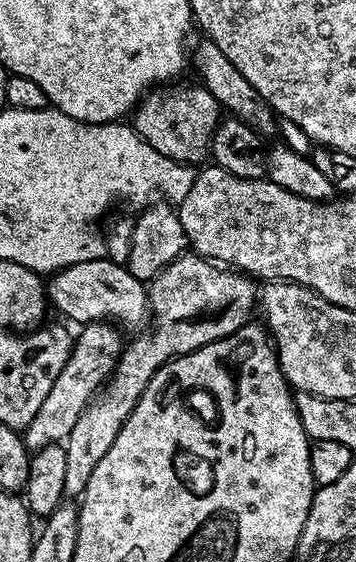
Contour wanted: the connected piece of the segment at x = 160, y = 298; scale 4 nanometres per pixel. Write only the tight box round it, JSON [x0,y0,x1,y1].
[63,251,259,499]

